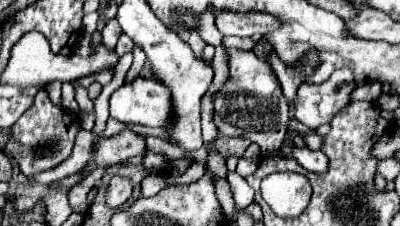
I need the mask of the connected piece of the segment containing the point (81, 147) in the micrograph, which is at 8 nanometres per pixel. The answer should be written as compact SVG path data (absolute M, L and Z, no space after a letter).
M84 129L78 131L78 135L76 135L76 145L74 145L74 153L70 155L70 159L66 159L66 163L58 165L58 167L54 167L54 169L50 169L50 171L36 174L33 176L33 180L50 185L50 183L60 181L60 179L64 179L64 177L68 177L68 175L78 173L78 171L88 163L88 159L92 157L94 145L96 145L98 139L100 139L98 135L88 133L88 131L84 131Z

